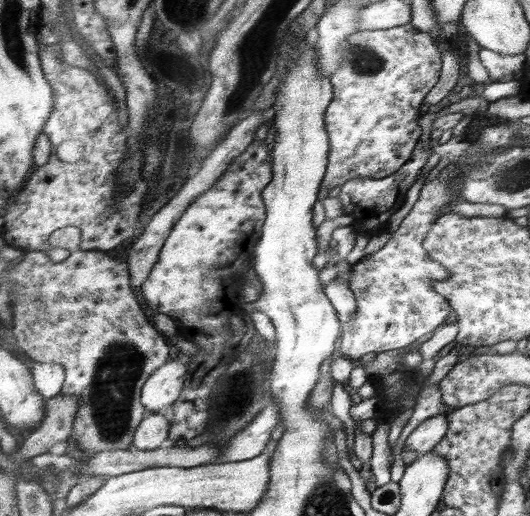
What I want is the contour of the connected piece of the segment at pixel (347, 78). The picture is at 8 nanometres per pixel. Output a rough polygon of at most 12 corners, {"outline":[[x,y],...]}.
{"outline":[[411,22],[346,39],[320,191],[390,176],[442,54]]}

